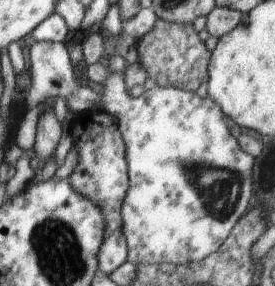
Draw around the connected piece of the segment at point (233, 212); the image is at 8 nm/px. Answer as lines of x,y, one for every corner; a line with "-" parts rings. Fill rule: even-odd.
32,42
29,48
29,63
27,66
30,72
30,86
28,88
28,96
26,97
27,107
35,107
41,105
48,99
53,99
57,96
63,96
67,101
67,106
75,112
86,113
93,110
106,111
116,119
119,133
122,135
122,140
125,144
125,159
128,165
128,182
129,187
120,209
122,234
128,247
128,262
133,265
159,265
161,262
175,262
175,265
187,265
187,262
200,262
207,256
212,255
213,252
219,250
227,236
233,231
233,228
240,222
240,219
246,214
247,210
251,208
251,202
254,198
252,188
252,171
254,168
254,158
246,154
239,145
239,142
231,135
227,124
225,124
225,115
221,108
209,97
203,98
195,91
187,91
179,89
178,87
155,87
151,90
145,91
139,98
132,98
126,92
124,73
126,72
125,58
115,55
109,60
109,70
111,75
108,83
105,85
103,96
90,89
88,86
80,86
77,84
72,63
67,53
66,47
63,43
45,43
45,42

